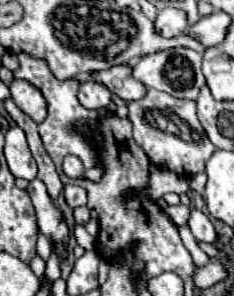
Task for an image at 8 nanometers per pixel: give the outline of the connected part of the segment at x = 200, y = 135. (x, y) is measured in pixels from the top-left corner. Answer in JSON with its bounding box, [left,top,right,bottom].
[128,90,216,178]

